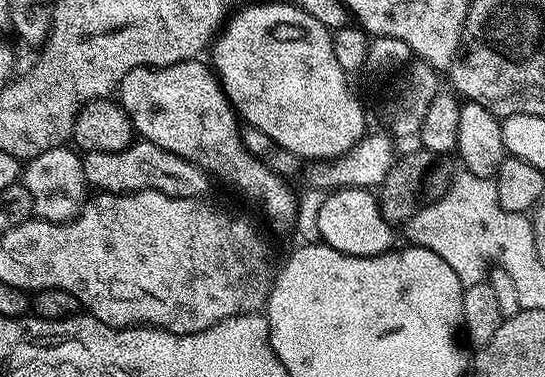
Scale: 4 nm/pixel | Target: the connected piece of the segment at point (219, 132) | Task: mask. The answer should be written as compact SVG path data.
M197 63L180 65L163 65L127 71L119 86L119 104L125 108L125 114L131 119L134 130L144 140L155 143L191 163L204 169L210 175L222 177L229 185L234 185L243 194L257 201L265 211L268 219L277 227L289 228L297 216L297 195L293 193L284 178L271 172L262 158L251 155L241 142L239 118L233 105L225 98L221 82L217 80L208 64L197 66Z

